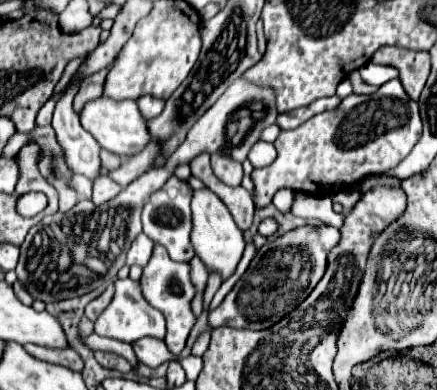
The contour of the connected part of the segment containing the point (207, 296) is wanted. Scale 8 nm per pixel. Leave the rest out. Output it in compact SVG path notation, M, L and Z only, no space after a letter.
M212 273L212 275L208 277L208 285L206 285L206 293L204 293L204 309L208 309L212 297L214 297L214 293L218 291L220 285L222 285L222 277L220 277L218 273Z

